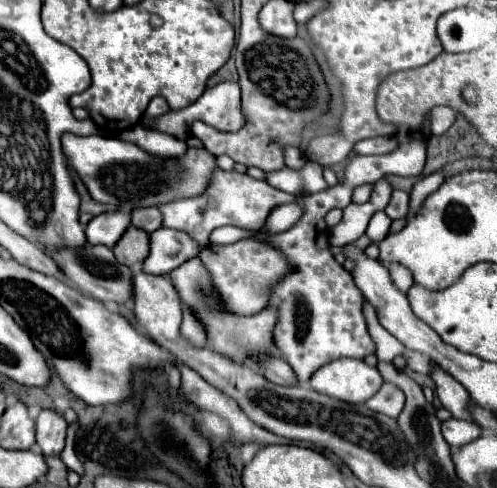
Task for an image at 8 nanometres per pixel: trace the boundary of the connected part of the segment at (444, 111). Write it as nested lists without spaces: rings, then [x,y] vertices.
[[[435,107],[431,111],[431,133],[443,135],[457,119],[457,113],[451,107]]]

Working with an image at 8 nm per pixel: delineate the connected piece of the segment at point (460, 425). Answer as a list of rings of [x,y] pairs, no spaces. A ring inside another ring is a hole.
[[[453,417],[441,423],[441,431],[443,431],[445,441],[453,449],[457,449],[457,447],[473,441],[473,437],[481,435],[481,427],[479,425],[469,423],[469,421],[461,421],[461,419],[453,419]]]

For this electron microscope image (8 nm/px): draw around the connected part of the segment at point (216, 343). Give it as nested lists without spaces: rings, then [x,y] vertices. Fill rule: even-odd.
[[[199,257],[185,261],[181,267],[171,271],[169,277],[171,277],[171,281],[173,281],[173,285],[179,293],[181,305],[185,309],[189,309],[199,319],[199,323],[203,325],[211,351],[215,351],[223,357],[229,357],[235,363],[249,365],[255,371],[257,371],[255,363],[261,357],[283,357],[281,351],[273,345],[273,329],[279,321],[277,309],[267,307],[267,309],[263,309],[263,311],[259,311],[257,315],[251,315],[251,317],[241,317],[241,315],[235,315],[235,313],[227,311],[221,305],[221,299],[217,297],[217,291],[213,289],[211,273],[205,269],[205,265],[201,263]]]

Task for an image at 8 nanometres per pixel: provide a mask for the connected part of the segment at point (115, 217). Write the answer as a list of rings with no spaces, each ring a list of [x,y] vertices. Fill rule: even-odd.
[[[115,209],[93,217],[85,227],[85,235],[91,245],[113,247],[123,237],[129,225],[131,225],[131,213]]]

